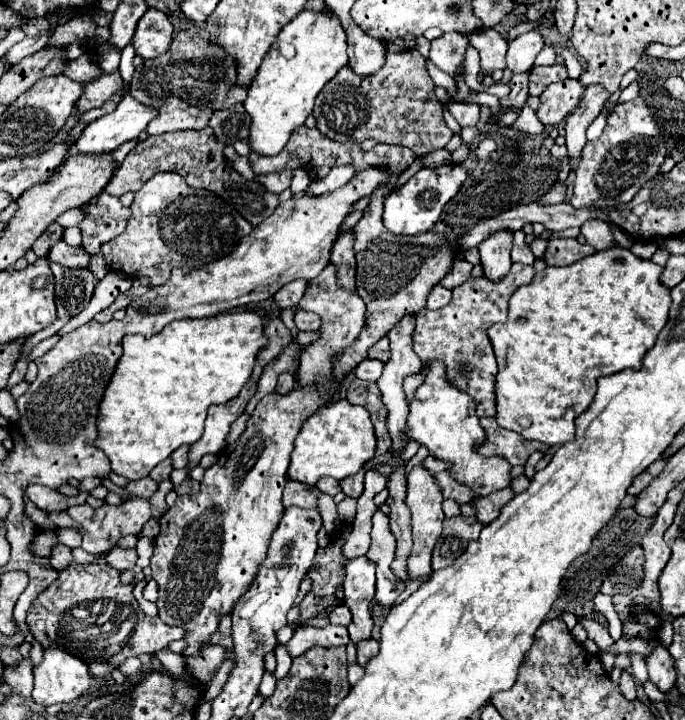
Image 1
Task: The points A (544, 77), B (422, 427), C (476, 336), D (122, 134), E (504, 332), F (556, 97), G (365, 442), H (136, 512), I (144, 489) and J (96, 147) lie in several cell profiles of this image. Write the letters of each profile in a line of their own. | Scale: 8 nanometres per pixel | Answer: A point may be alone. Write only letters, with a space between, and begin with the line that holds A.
A
B
C
D J
E
F
G
H
I

